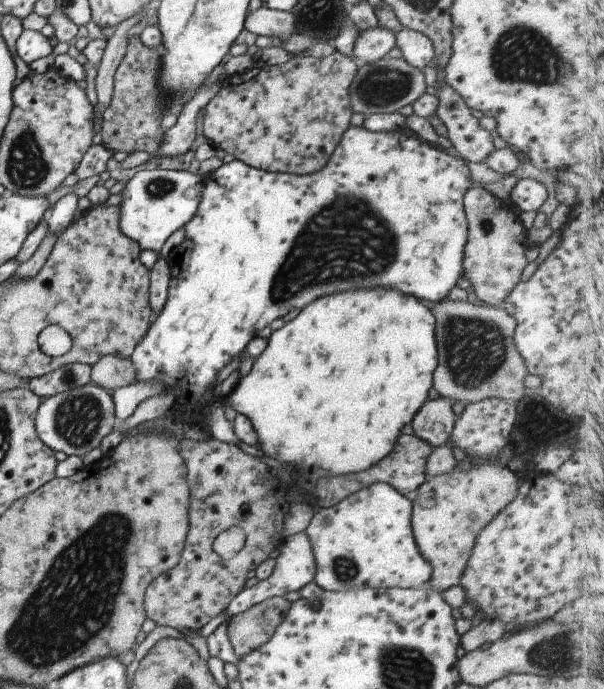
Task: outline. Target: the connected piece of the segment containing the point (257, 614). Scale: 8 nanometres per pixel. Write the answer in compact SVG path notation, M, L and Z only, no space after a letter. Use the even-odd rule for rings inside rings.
M271 597L227 620L229 644L238 659L269 640L289 606L284 597Z

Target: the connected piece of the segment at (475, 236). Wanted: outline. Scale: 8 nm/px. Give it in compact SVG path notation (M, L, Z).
M483 186L469 188L463 198L463 210L467 220L466 242L463 252L462 275L467 279L478 300L489 307L503 308L505 296L521 282L525 258L525 228L518 215L505 206Z

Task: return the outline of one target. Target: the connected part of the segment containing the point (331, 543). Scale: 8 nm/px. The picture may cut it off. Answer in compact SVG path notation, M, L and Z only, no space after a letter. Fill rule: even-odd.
M387 484L361 488L335 506L314 512L304 529L313 560L313 582L324 591L347 589L425 587L431 566L421 558L411 530L411 501Z

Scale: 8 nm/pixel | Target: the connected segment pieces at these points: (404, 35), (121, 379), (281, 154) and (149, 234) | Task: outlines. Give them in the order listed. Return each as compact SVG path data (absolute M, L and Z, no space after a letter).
M403 27L394 35L394 44L409 65L415 68L432 65L434 48L431 40L425 34Z
M105 355L91 366L90 382L110 393L135 381L135 368L130 359Z
M338 51L322 58L301 55L275 65L259 59L253 67L228 75L217 94L205 104L203 136L217 149L221 148L227 159L239 160L256 169L297 175L317 172L325 166L342 133L350 126L348 92L357 68L355 59Z
M152 169L135 172L119 192L119 232L137 242L140 250L153 251L157 262L159 258L164 257L162 248L166 238L181 226L185 226L189 218L193 218L201 196L200 178L196 173L176 170Z

